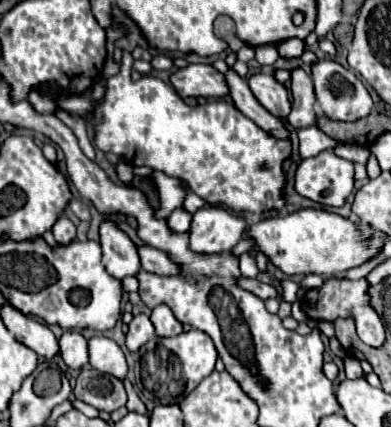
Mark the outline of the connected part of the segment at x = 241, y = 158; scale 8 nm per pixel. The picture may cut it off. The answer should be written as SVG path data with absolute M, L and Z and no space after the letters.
M123 50L123 57L121 60L121 71L119 75L115 77L109 77L107 79L107 93L105 93L105 103L99 105L95 109L95 143L101 151L111 151L119 157L123 157L127 163L131 165L147 165L155 171L163 171L165 175L169 177L175 177L175 179L181 179L187 183L187 187L197 193L207 205L211 207L225 207L225 209L231 209L235 213L253 213L257 217L261 217L263 213L271 213L273 209L275 211L281 211L285 207L285 183L287 183L287 177L285 177L285 171L283 171L283 163L291 157L293 153L293 145L291 145L291 139L275 139L273 135L267 135L261 127L257 127L251 119L247 119L233 103L227 103L227 101L209 101L205 105L195 105L195 107L189 107L183 103L183 99L177 95L177 91L169 85L169 83L163 83L161 79L157 77L141 77L139 81L131 81L131 62L133 62L131 53Z

